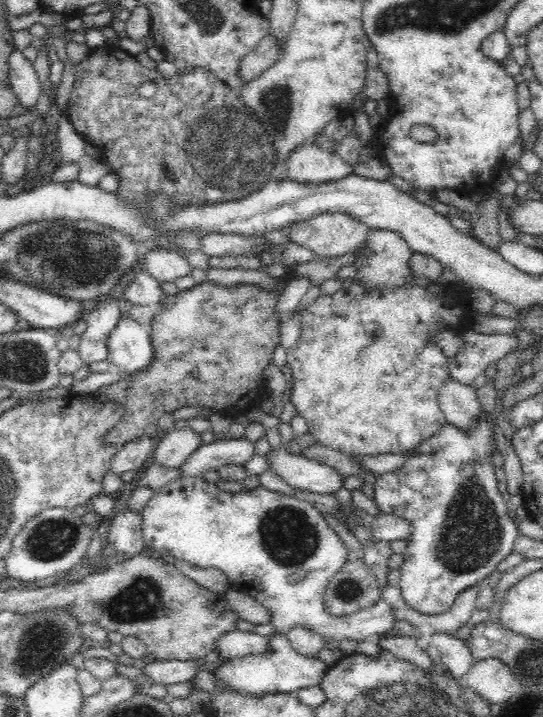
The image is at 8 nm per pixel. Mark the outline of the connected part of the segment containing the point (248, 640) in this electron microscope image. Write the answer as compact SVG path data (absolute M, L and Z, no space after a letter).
M238 629L224 632L215 643L215 650L220 658L232 659L245 655L264 653L268 649L269 638L260 634L241 631Z

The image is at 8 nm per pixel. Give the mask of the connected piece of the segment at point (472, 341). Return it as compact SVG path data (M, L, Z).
M468 328L464 330L461 337L464 346L454 358L449 359L449 369L450 378L463 386L473 386L475 379L485 372L489 364L495 363L496 360L506 356L508 353L519 350L520 339L515 334L482 334Z

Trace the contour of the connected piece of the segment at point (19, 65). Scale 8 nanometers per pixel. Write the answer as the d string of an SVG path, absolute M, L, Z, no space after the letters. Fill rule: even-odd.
M12 48L8 56L8 74L12 91L23 110L36 110L37 101L41 96L40 81L33 62L26 58L22 50Z

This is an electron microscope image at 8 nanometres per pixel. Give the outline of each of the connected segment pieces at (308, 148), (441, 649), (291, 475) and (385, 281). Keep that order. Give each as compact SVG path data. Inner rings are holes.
M321 142L305 143L292 150L286 162L286 174L288 179L298 183L324 183L345 178L353 171L352 166L339 158L332 149L326 148Z
M435 633L426 652L434 665L456 680L464 676L475 663L464 641L446 633Z
M282 444L278 448L270 446L266 462L268 471L274 471L296 490L334 494L343 485L343 475L336 469L306 456L289 453Z
M370 229L366 234L366 244L368 250L365 252L364 265L355 275L355 282L388 288L410 285L408 262L414 252L396 232Z

